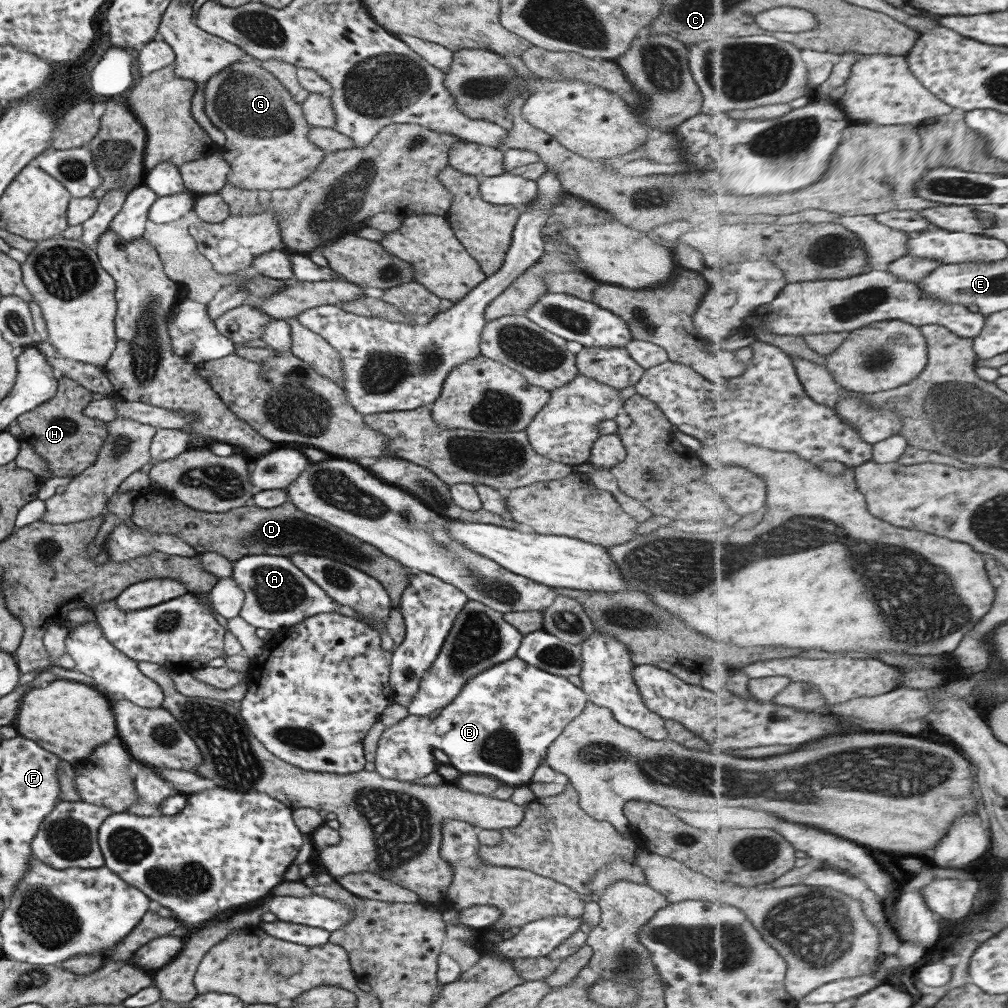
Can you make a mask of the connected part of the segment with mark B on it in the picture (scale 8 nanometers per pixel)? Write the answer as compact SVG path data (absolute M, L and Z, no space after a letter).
M513 656L469 678L457 696L433 720L407 714L397 724L385 727L377 742L374 772L388 780L412 783L435 772L437 764L433 762L430 750L436 749L448 757L448 764L459 774L484 775L513 788L528 786L534 771L543 763L549 744L557 738L563 726L581 713L586 701L585 693L565 677L546 673Z

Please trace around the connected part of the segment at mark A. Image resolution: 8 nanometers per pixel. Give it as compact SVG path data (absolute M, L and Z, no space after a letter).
M268 554L245 555L232 561L231 577L237 584L237 588L243 592L243 604L238 614L239 618L255 628L286 629L296 625L304 618L328 612L353 616L367 623L377 632L381 632L386 625L386 622L367 620L347 606L338 606L337 602L333 602L333 598L329 598L325 591L321 590L320 586L309 580L296 566L293 566L288 557Z

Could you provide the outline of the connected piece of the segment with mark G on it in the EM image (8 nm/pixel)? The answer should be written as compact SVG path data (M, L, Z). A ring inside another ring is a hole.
M248 58L241 62L233 62L231 66L215 73L204 84L204 98L205 116L225 136L220 152L223 160L229 164L226 183L231 186L243 190L288 189L309 176L325 155L321 148L317 148L307 138L310 126L301 114L300 104L293 101L289 91L270 72L260 68L259 62L255 60Z

